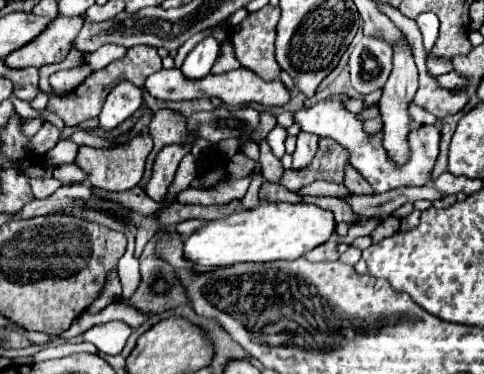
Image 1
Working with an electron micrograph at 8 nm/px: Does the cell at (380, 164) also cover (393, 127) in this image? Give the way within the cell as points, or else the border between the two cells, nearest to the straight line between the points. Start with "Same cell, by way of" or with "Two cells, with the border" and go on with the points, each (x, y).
Two cells, with the border (382, 131), (382, 147), (386, 150), (387, 156), (395, 163), (395, 166), (401, 167), (409, 162), (411, 157), (408, 139), (409, 134), (413, 130)

